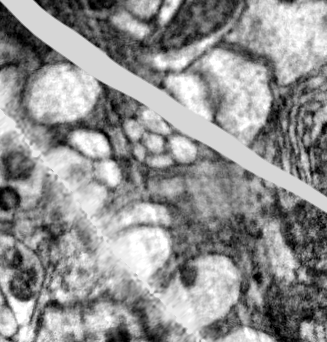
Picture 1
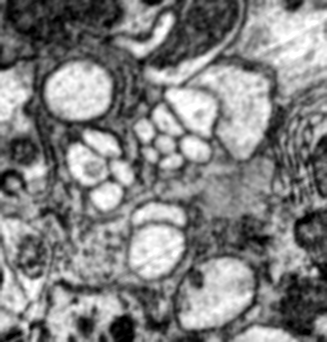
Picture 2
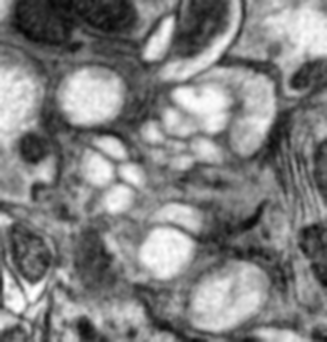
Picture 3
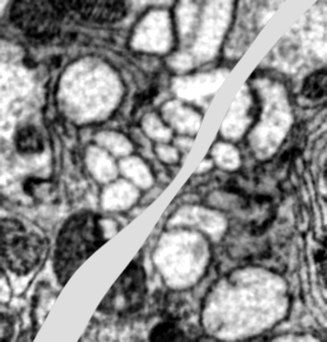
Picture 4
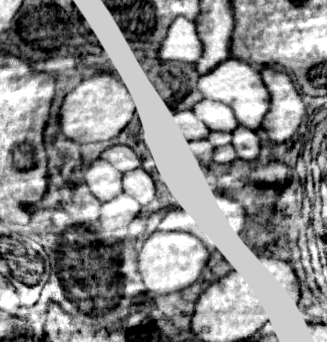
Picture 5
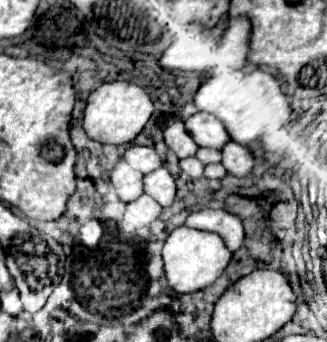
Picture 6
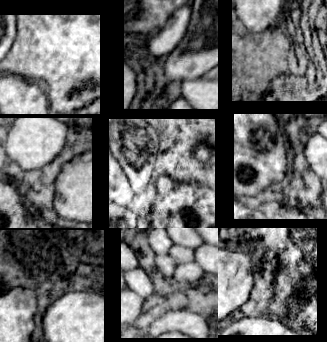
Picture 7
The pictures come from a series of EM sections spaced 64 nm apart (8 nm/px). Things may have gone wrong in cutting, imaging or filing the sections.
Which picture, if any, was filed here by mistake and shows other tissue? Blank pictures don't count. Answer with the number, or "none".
none

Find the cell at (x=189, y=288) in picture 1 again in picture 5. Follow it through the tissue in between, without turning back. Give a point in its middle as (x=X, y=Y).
(x=230, y=310)

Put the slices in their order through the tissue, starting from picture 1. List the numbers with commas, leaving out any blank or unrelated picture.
1, 2, 7, 3, 4, 5, 6

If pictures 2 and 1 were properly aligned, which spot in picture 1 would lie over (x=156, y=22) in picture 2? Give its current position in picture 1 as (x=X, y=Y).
(x=162, y=4)

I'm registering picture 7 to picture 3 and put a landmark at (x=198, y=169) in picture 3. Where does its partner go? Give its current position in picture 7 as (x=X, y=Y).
(x=210, y=278)

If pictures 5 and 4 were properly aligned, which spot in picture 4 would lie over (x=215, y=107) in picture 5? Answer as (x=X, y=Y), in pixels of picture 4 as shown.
(x=189, y=110)

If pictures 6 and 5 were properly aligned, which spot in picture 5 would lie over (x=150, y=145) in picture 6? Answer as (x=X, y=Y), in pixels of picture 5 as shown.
(x=135, y=145)

